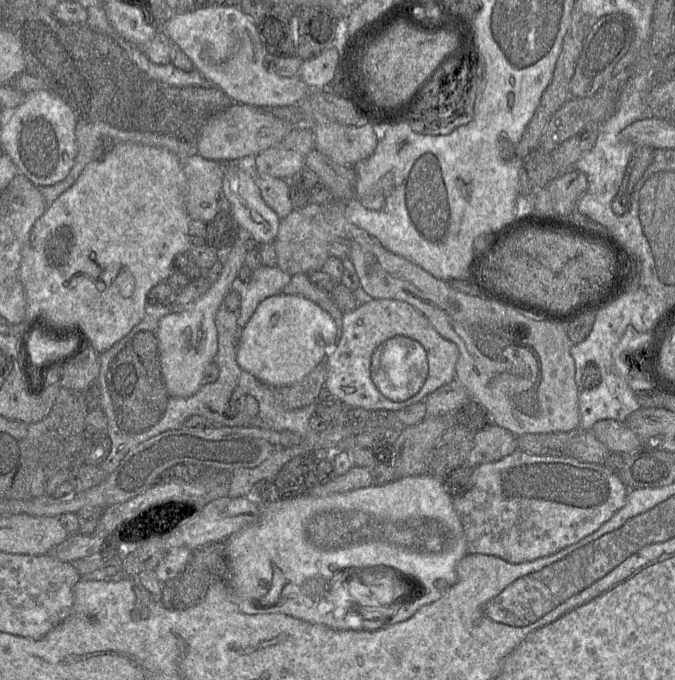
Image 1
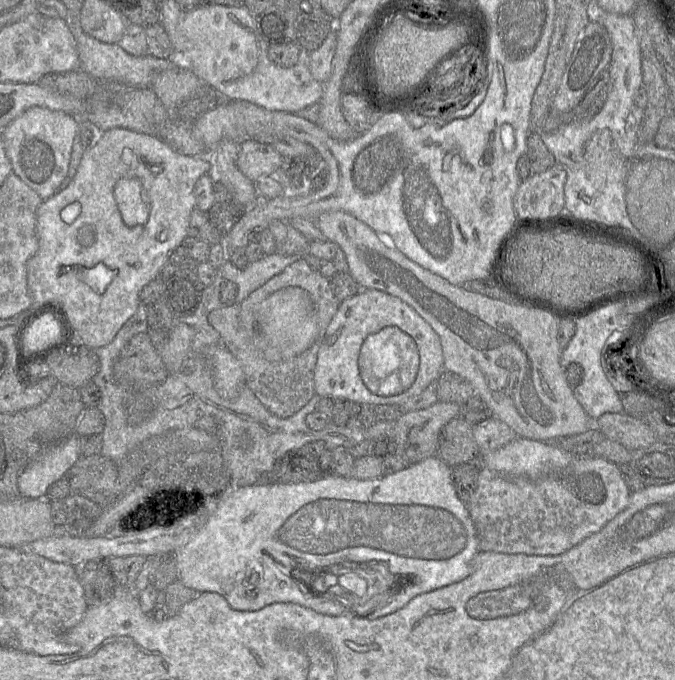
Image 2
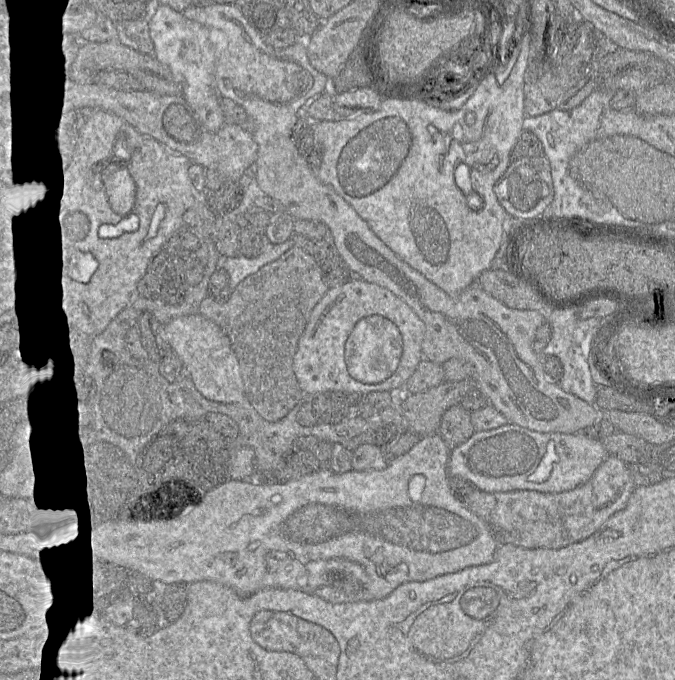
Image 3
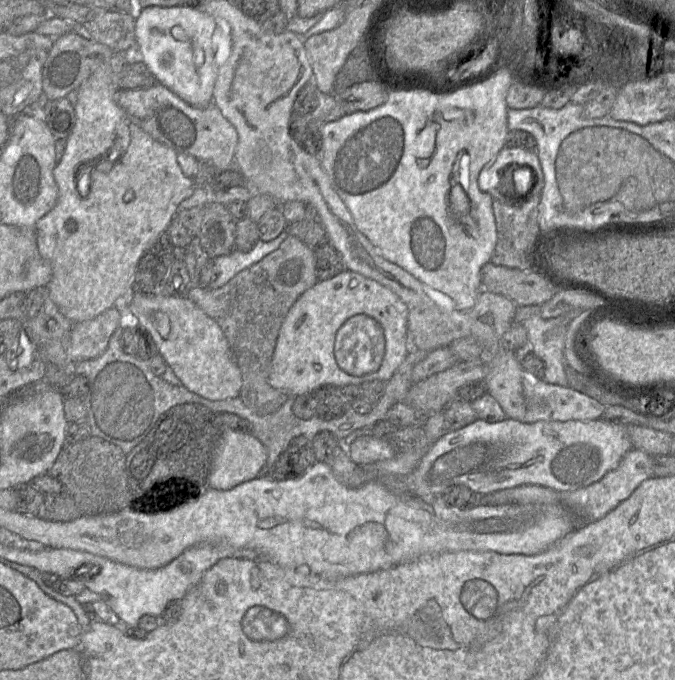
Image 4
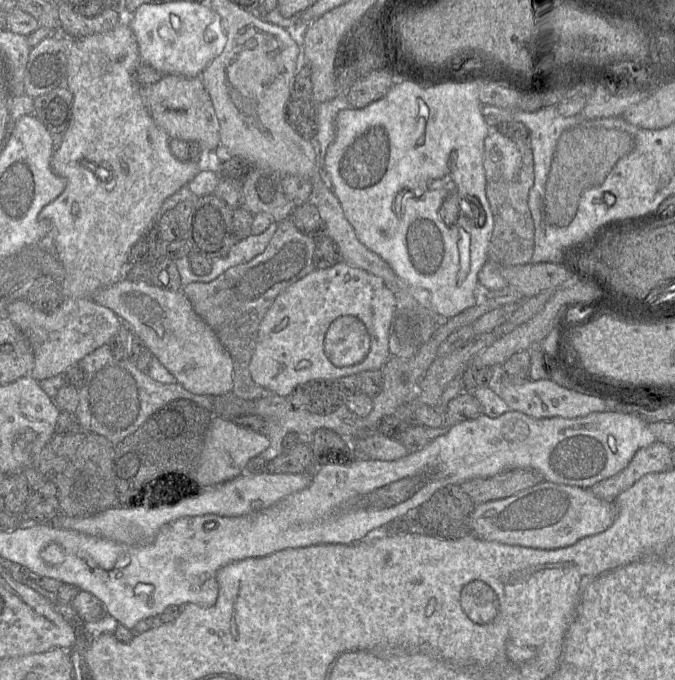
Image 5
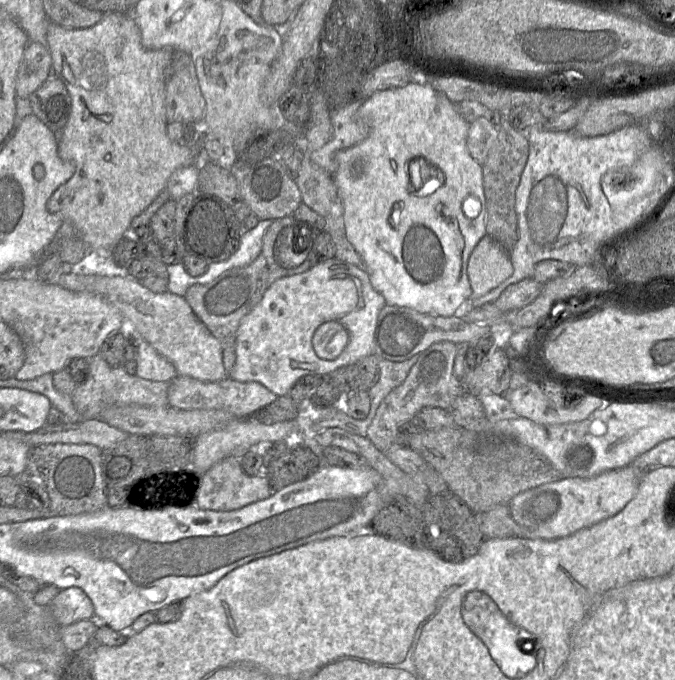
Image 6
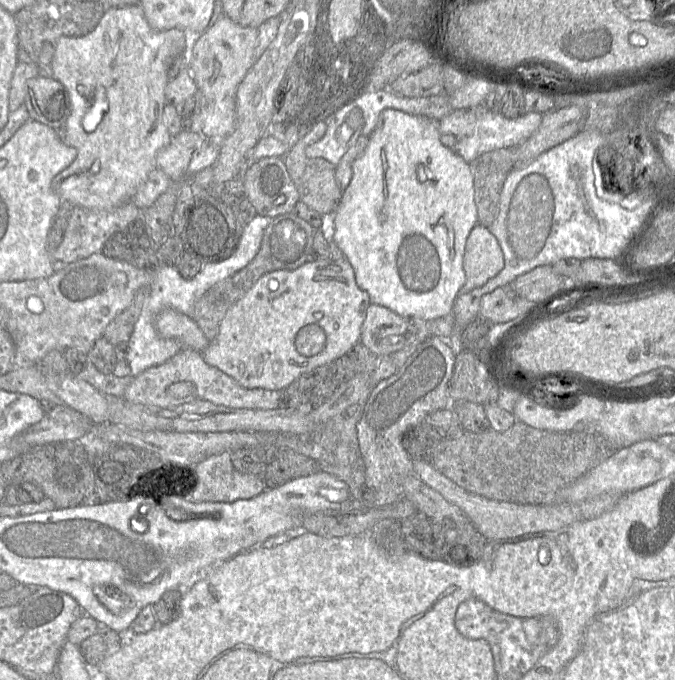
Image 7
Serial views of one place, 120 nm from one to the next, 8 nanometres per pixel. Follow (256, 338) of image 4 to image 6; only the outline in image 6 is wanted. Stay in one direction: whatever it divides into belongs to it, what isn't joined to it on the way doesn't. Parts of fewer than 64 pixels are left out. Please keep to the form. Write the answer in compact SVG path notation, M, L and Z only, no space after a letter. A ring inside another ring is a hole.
M292 215L276 219L266 230L262 249L253 262L226 270L206 284L193 285L187 289L184 295L187 304L221 345L227 376L236 361L235 337L241 319L262 299L275 280L304 273L316 264L315 243L318 235L319 231L315 227Z

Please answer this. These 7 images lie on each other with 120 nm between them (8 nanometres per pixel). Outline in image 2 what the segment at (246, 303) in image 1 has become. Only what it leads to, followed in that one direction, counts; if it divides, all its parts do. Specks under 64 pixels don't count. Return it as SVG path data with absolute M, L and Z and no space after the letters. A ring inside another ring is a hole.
M275 252L274 254L265 255L259 261L249 262L244 269L238 269L231 262L225 261L217 269L217 272L222 278L236 284L236 303L240 303L250 293L264 285L275 275L281 273L288 265L300 257L300 255L284 256Z

